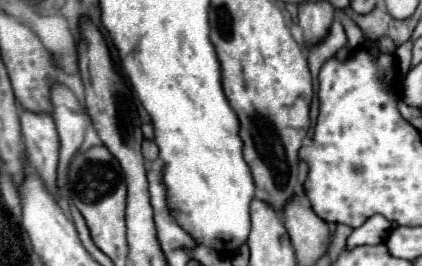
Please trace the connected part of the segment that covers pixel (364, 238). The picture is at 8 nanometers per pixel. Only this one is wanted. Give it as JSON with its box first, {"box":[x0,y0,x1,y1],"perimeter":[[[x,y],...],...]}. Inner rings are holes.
{"box":[347,216,391,250],"perimeter":[[[373,216],[363,226],[355,228],[351,232],[351,236],[347,238],[347,248],[353,250],[357,246],[383,244],[387,240],[387,232],[389,230],[391,230],[391,222],[389,220],[385,220],[383,216]]]}

